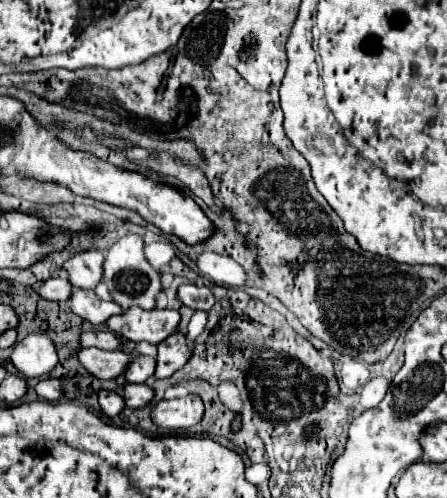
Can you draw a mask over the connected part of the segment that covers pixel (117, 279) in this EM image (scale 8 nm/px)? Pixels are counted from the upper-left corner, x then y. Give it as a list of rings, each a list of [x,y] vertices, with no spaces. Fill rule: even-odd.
[[[131,233],[121,237],[107,253],[105,253],[105,273],[103,273],[103,283],[109,287],[113,301],[119,303],[123,309],[131,307],[141,307],[141,309],[155,309],[157,307],[157,295],[163,291],[161,285],[161,273],[151,267],[147,261],[145,253],[145,243],[139,235]]]

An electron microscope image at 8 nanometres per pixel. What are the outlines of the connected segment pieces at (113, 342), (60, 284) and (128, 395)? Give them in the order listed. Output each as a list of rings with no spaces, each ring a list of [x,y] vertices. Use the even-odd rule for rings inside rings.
[[[87,331],[81,335],[81,347],[117,351],[117,349],[121,349],[121,339],[113,331]]]
[[[61,277],[41,281],[33,289],[47,301],[69,301],[71,293],[73,293],[73,285]]]
[[[125,385],[125,405],[131,407],[131,409],[141,409],[141,407],[147,407],[153,397],[155,397],[155,391],[153,387],[149,385]]]

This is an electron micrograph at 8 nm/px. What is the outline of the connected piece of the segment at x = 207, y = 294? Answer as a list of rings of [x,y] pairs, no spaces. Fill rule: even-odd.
[[[181,285],[179,287],[179,299],[189,307],[189,309],[201,309],[201,311],[209,311],[215,305],[215,297],[211,293],[209,287],[205,285]]]

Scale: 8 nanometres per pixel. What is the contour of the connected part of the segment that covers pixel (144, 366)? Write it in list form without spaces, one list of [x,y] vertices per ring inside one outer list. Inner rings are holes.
[[[137,355],[133,357],[133,365],[129,365],[129,369],[125,371],[125,379],[129,383],[147,383],[155,375],[155,367],[157,367],[155,359]]]

